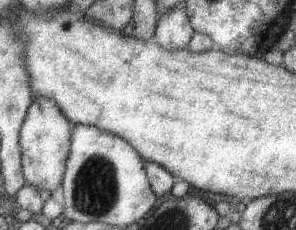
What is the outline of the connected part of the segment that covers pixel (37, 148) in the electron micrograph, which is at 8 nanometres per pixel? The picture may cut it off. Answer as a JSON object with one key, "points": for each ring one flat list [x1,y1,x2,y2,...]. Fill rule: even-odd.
{"points":[[33,97,19,132,24,178,46,197,62,182,74,123,51,98]]}

